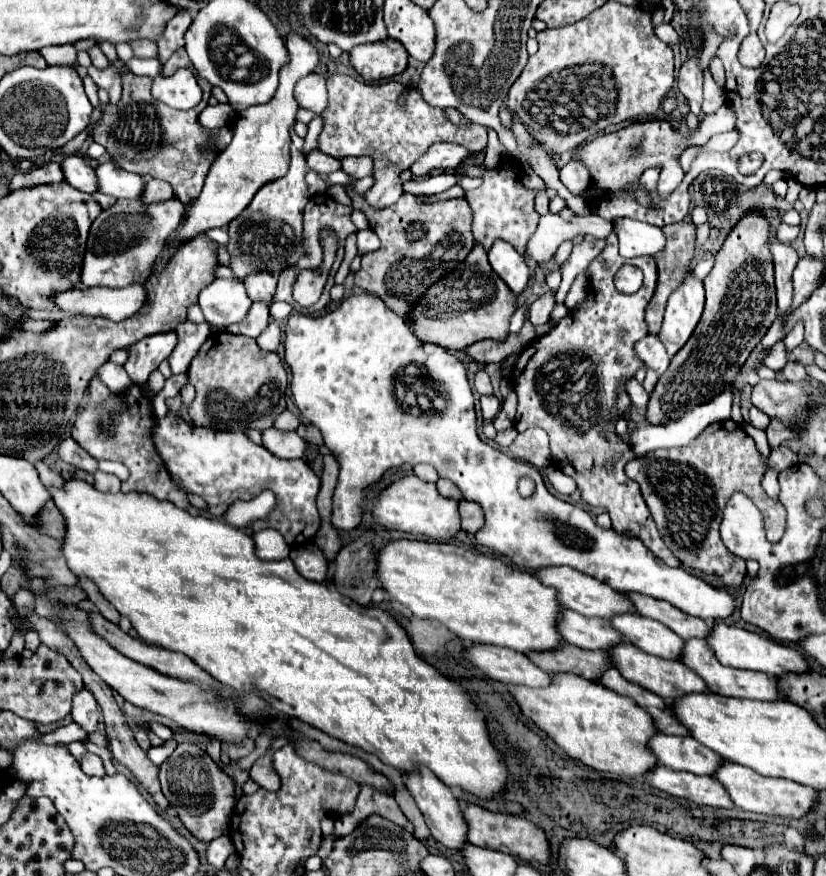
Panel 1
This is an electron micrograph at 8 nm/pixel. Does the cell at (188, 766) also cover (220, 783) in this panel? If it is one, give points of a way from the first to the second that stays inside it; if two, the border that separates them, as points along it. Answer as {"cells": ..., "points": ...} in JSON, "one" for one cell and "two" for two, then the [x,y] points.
{"cells":"one","points":[[208,764]]}

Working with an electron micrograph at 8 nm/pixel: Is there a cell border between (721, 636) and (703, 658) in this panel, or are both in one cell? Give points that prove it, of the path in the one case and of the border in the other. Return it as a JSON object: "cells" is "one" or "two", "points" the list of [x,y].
{"cells":"two","points":[[704,638],[704,642],[707,642],[719,663],[737,669],[758,671],[778,678]]}

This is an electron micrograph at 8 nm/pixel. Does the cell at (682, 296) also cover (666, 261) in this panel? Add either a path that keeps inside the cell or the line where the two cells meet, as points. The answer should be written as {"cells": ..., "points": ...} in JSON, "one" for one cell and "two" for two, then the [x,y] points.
{"cells":"two","points":[[658,335],[663,324],[664,314],[671,293],[677,287],[680,287],[681,283],[684,283],[685,277],[690,273]]}

